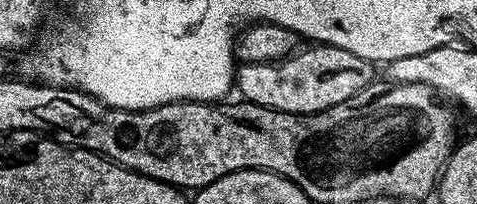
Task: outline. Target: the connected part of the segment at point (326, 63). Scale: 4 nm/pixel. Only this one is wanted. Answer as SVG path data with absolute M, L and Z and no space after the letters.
M326 43L305 46L287 58L276 59L273 63L241 63L235 71L236 94L241 94L238 96L244 102L263 105L267 109L292 115L314 115L347 101L347 97L355 97L355 93L366 90L372 84L369 82L373 79L375 67L363 57L355 57L355 53L347 53L347 49L339 49Z

